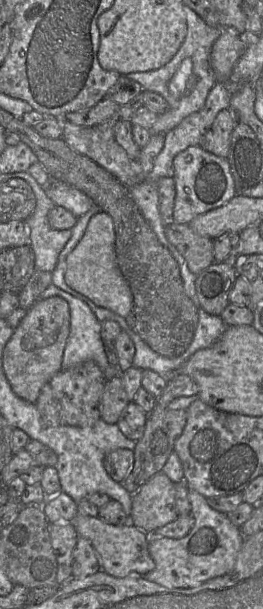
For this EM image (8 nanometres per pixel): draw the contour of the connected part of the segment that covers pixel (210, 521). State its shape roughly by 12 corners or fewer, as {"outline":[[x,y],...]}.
{"outline":[[191,489],[194,525],[152,539],[143,577],[195,587],[230,572],[245,539]]}

